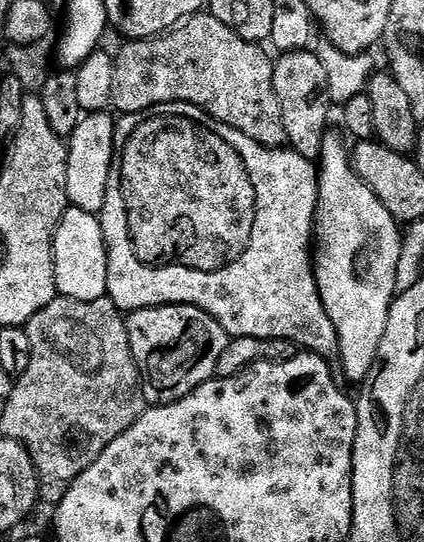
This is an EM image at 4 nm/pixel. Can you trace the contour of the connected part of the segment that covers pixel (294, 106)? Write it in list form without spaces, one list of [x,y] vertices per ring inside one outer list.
[[[316,51],[280,53],[273,65],[273,85],[279,98],[286,141],[294,152],[303,154],[303,158],[314,162],[320,161],[323,138],[331,128],[329,124],[331,101],[327,86],[327,70],[323,67],[323,62],[319,62]]]

